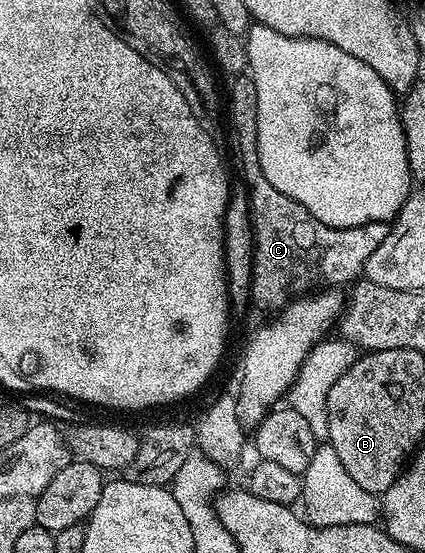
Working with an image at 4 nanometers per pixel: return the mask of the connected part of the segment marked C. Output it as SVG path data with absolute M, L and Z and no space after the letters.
M248 74L238 75L232 80L233 88L229 91L229 119L233 122L233 135L237 138L237 151L241 154L241 175L243 186L249 197L249 215L253 219L253 290L251 292L251 303L254 308L262 307L268 313L276 313L282 307L286 307L294 299L300 299L308 296L310 293L316 293L322 289L341 289L346 285L352 284L354 281L362 278L367 261L371 261L371 253L375 253L375 249L379 249L379 245L383 245L383 240L387 238L390 229L389 223L368 223L367 225L359 225L358 227L332 227L331 225L323 225L323 221L319 221L315 217L311 217L311 213L307 213L307 209L303 209L303 205L299 205L299 201L291 201L291 197L287 197L287 193L279 193L279 189L275 189L275 185L271 185L271 181L267 181L267 177L263 177L263 169L257 160L257 98L255 97L255 81Z

